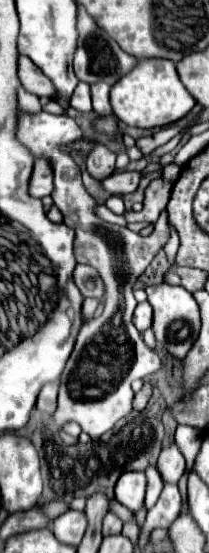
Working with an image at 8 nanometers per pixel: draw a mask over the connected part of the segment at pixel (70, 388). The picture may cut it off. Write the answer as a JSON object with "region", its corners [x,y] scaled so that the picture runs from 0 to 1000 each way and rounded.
{"region":[[[86,199],[77,250],[172,286],[211,282],[239,293],[239,304],[258,311],[249,362],[306,387],[306,401],[364,416],[354,434],[364,470],[450,481],[478,492],[507,517],[498,564],[478,575],[450,575],[392,590],[354,637],[287,684],[278,738],[258,745],[268,770],[364,763],[440,796],[459,796],[469,788],[545,774],[545,767],[574,756],[622,749],[622,731],[641,720],[622,694],[660,684],[708,684],[785,665],[775,647],[689,622],[679,604],[632,586],[632,564],[660,550],[632,532],[632,514],[708,485],[746,456],[804,434],[799,382],[794,376],[775,380],[756,401],[737,405],[737,420],[699,430],[632,420],[603,409],[488,401],[450,387],[459,362],[392,336],[383,304],[364,300],[335,278],[287,271],[297,264],[325,264],[335,257],[392,250],[392,235],[325,206],[258,210],[211,199],[182,206],[134,206],[115,199]]]}

